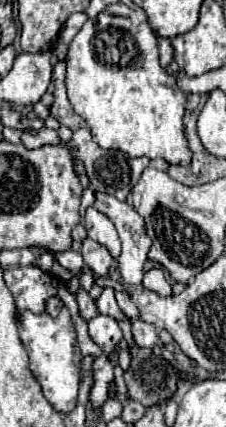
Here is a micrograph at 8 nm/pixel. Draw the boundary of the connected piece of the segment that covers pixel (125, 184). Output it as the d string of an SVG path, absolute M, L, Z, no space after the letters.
M79 128L73 132L73 138L65 144L79 160L83 160L85 168L87 168L87 174L89 174L89 180L91 180L91 188L87 188L83 192L85 200L81 204L81 208L85 210L85 206L91 206L91 200L93 200L93 192L95 190L103 190L111 196L115 196L117 200L125 200L125 196L129 194L129 190L133 188L133 184L139 180L141 172L147 168L149 160L147 158L133 158L133 162L127 158L127 154L119 152L119 150L103 150L99 148L93 138L91 138L91 132L89 128Z

